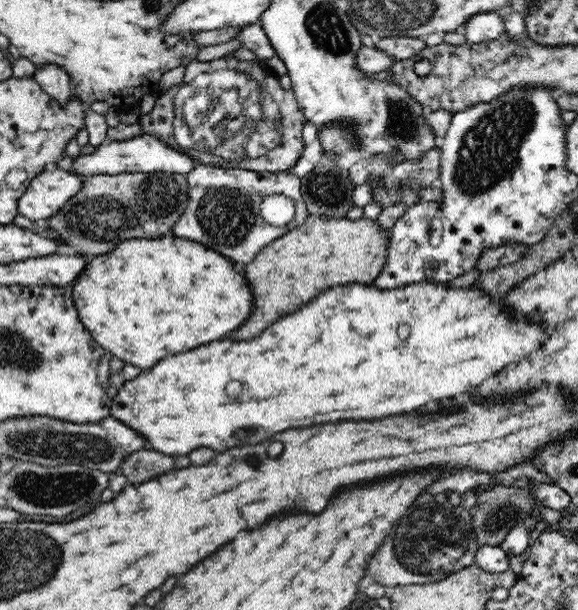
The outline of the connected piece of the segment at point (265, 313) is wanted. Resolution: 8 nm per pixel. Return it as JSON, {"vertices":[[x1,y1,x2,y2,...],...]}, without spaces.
{"vertices":[[309,216,303,225,288,231,260,249,242,269,251,293,254,307,250,317,230,333,238,342,258,337,264,329,306,305,330,289,344,285,373,284,386,261,389,232,375,221]]}

